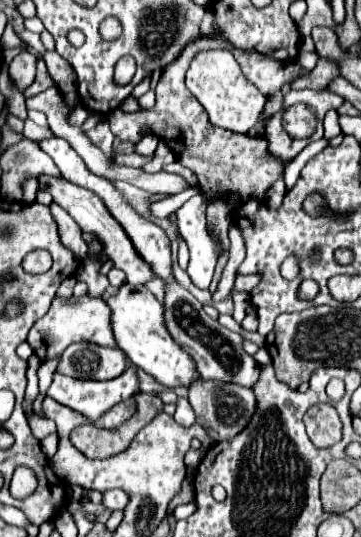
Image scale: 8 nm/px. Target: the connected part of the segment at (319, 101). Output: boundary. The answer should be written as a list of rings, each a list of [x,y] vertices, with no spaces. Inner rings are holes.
[[[291,89],[285,97],[283,97],[283,109],[291,107],[293,103],[307,103],[311,105],[315,111],[317,111],[317,117],[319,117],[319,125],[317,125],[317,131],[313,135],[311,141],[315,139],[321,139],[321,121],[325,117],[325,113],[329,109],[339,109],[339,105],[343,103],[343,97],[327,91],[327,89],[319,89],[319,91],[313,91],[313,89]]]

